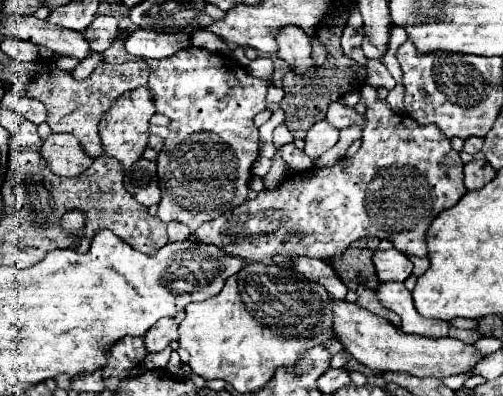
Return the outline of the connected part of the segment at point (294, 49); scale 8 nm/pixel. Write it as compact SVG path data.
M294 25L282 29L282 33L278 35L278 57L284 59L294 73L304 77L316 77L310 37L302 29Z

